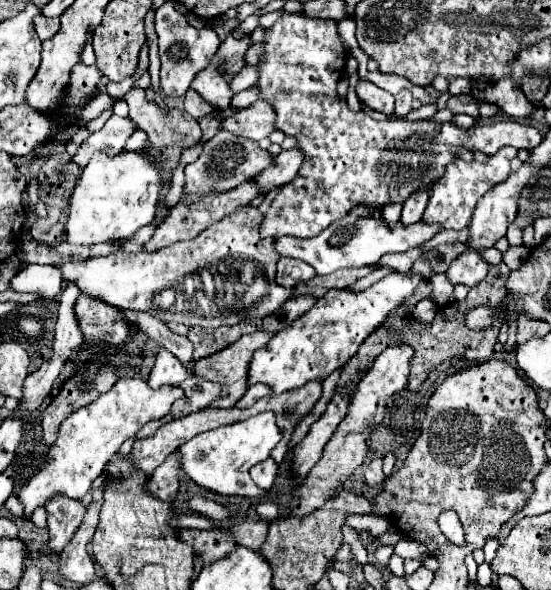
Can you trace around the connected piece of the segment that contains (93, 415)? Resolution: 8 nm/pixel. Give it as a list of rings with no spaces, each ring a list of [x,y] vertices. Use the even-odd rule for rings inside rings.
[[[122,377],[106,395],[100,395],[94,403],[66,417],[60,425],[56,443],[48,451],[46,465],[18,493],[18,499],[24,505],[24,515],[30,517],[36,507],[42,507],[50,499],[50,495],[82,499],[92,489],[92,483],[102,475],[104,465],[120,445],[134,437],[146,423],[166,417],[170,413],[170,405],[183,395],[180,387],[172,389],[172,385],[162,385],[160,389],[152,389],[148,381],[140,377]]]

